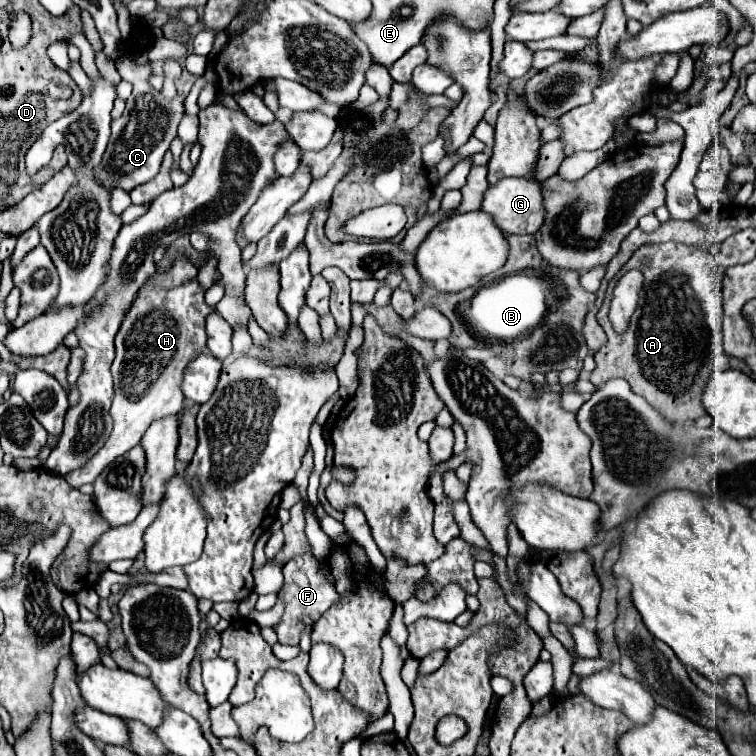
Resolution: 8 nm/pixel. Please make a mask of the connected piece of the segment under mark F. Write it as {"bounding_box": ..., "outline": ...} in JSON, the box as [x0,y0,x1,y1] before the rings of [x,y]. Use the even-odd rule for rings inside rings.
{"bounding_box":[272,551,338,645],"outline":[[[310,551],[304,555],[296,555],[292,557],[284,567],[284,585],[278,591],[278,595],[282,595],[284,599],[284,615],[280,619],[280,623],[276,623],[272,629],[278,635],[278,643],[282,645],[298,645],[300,643],[300,635],[304,629],[312,629],[314,623],[320,619],[320,615],[334,603],[338,601],[338,593],[334,589],[334,585],[330,585],[324,575],[320,573],[322,563],[318,557],[314,557]]]}

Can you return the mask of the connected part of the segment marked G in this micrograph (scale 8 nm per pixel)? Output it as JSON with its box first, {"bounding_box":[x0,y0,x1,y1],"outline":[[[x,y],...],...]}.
{"bounding_box":[482,177,546,235],"outline":[[[506,177],[502,181],[498,181],[496,185],[488,187],[484,201],[482,201],[482,211],[490,213],[494,217],[494,223],[498,223],[498,227],[504,233],[528,233],[534,235],[540,225],[544,223],[544,215],[546,209],[542,205],[542,183],[540,181],[532,181],[532,179],[518,179],[518,177]]]}

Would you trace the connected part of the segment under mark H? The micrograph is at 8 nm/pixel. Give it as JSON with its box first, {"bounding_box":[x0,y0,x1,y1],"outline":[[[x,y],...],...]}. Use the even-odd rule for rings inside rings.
{"bounding_box":[66,279,214,489],"outline":[[[196,279],[174,289],[144,287],[138,293],[116,335],[116,359],[112,363],[114,401],[110,409],[114,419],[112,435],[80,471],[66,475],[66,481],[72,489],[82,487],[84,483],[94,483],[104,467],[142,441],[152,421],[168,417],[170,413],[178,413],[178,409],[184,407],[186,397],[180,389],[182,375],[188,363],[208,349],[206,317],[212,311],[214,309],[206,305],[204,289]]]}

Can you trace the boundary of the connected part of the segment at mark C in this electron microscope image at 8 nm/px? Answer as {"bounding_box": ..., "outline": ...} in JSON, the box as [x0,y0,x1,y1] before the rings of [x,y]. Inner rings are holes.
{"bounding_box":[94,59,184,189],"outline":[[[116,59],[116,69],[122,79],[132,83],[132,97],[128,97],[126,109],[120,119],[112,121],[110,145],[104,153],[102,165],[94,171],[94,175],[106,185],[106,189],[114,189],[122,185],[122,189],[134,189],[142,183],[148,183],[156,177],[162,157],[168,151],[172,139],[176,137],[178,123],[184,115],[184,97],[176,97],[166,101],[160,91],[150,85],[150,63],[136,65],[130,59]]]}

